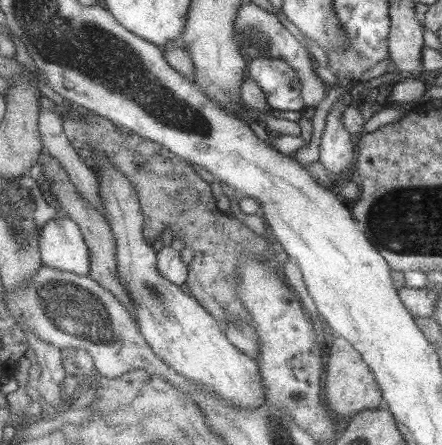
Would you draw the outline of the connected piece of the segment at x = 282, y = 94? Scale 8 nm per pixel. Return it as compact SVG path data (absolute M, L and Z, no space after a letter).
M253 59L246 67L246 72L265 94L267 105L273 110L303 113L305 105L300 96L297 73L285 61Z

